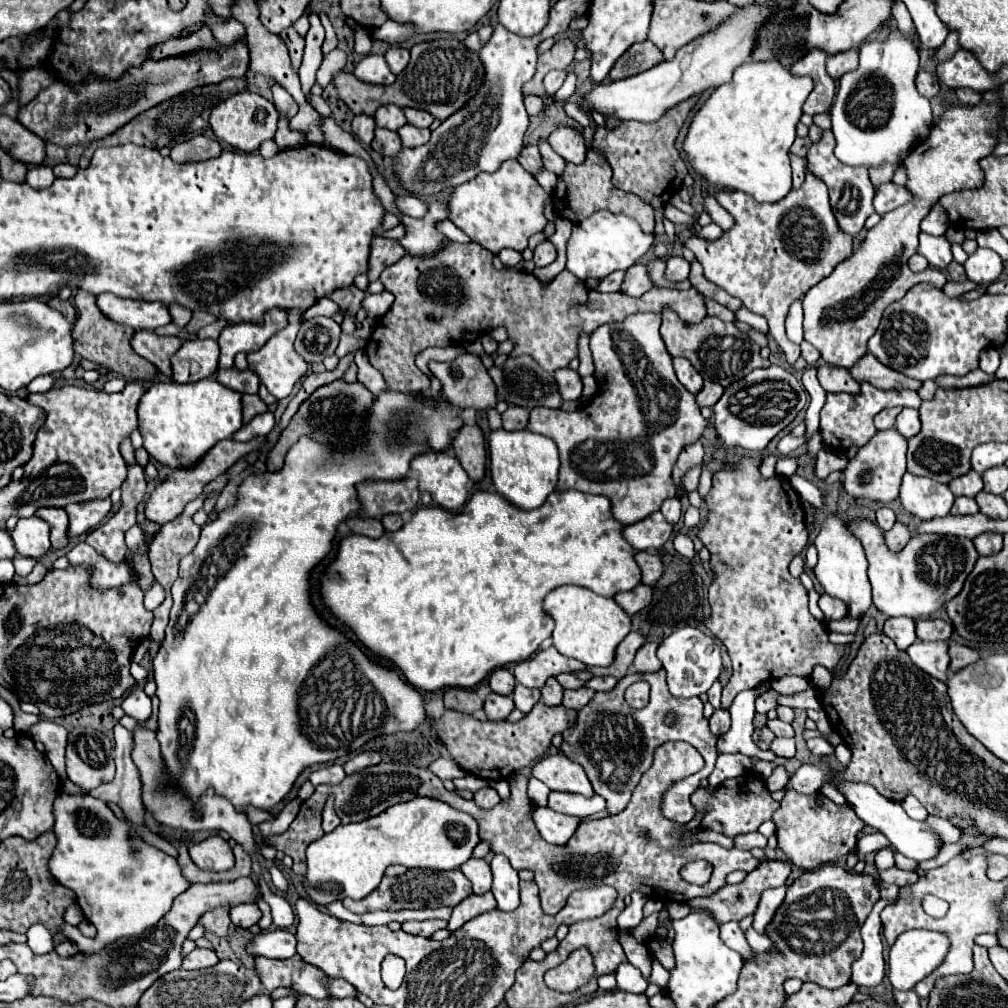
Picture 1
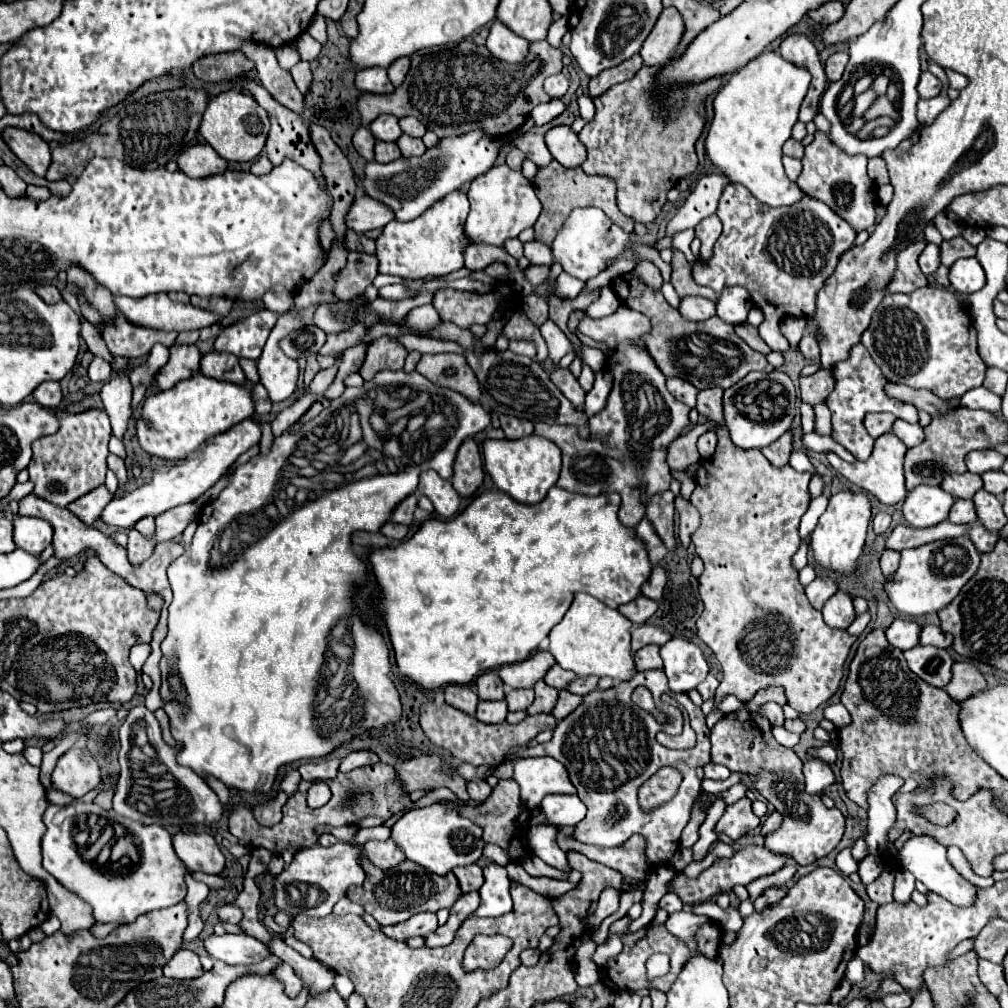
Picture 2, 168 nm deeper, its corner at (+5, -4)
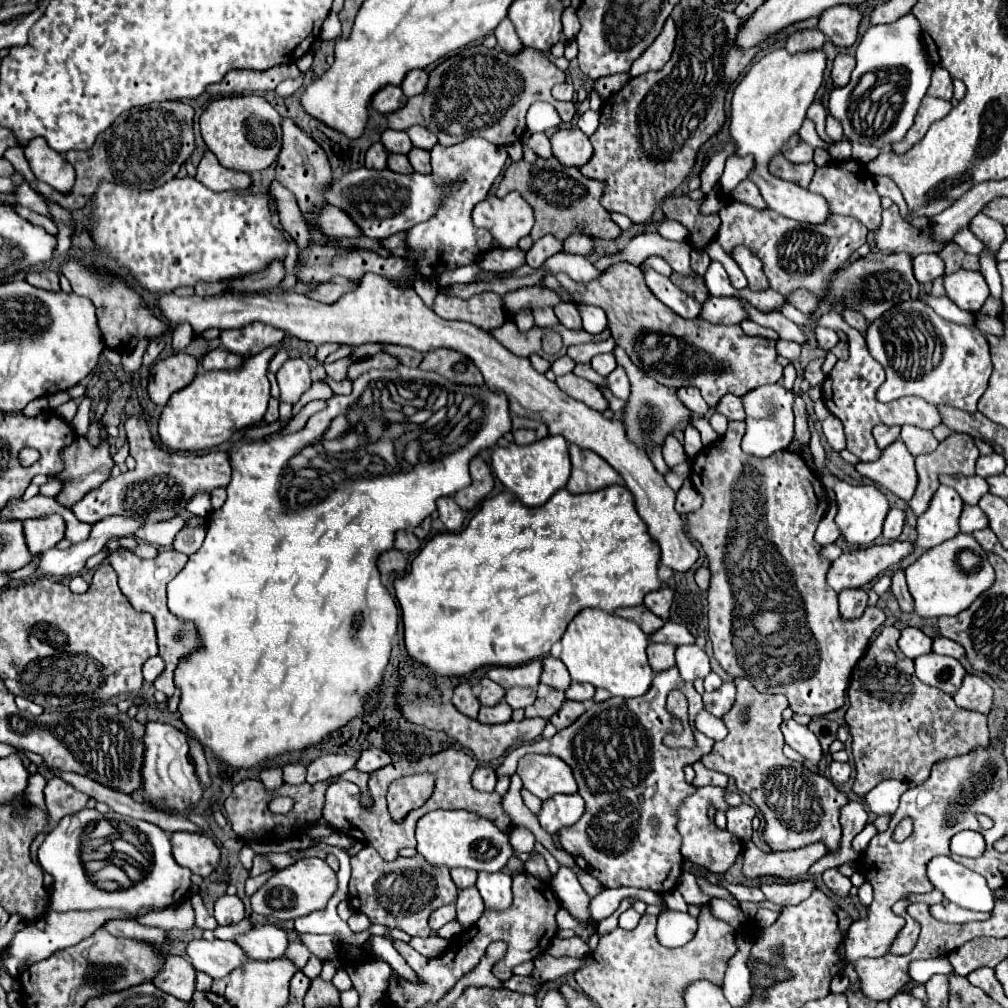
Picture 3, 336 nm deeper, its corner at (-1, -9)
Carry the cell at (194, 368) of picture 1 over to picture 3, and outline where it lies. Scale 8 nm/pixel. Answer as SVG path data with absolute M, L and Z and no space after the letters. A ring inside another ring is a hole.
M183 352L173 354L165 360L159 360L153 366L149 384L147 384L147 394L151 402L157 406L165 406L173 392L179 392L179 388L185 388L187 384L191 384L197 370L199 370L197 360Z

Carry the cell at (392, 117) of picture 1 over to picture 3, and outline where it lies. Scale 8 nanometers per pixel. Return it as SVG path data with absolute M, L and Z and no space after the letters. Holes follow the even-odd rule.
M385 130L381 136L381 142L393 154L409 154L413 148L409 136L405 132L397 132L397 130Z

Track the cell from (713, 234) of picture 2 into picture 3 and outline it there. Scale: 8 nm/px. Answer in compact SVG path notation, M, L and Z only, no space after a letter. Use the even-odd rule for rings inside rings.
M693 250L693 252L691 252L691 268L693 268L699 276L705 274L709 262L711 262L711 258L707 256L707 252L699 252L699 250Z

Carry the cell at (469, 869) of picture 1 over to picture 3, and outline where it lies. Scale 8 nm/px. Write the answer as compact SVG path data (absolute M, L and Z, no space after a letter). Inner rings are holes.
M453 868L451 870L451 878L453 878L457 888L469 888L469 886L475 886L477 872L469 870L469 868Z

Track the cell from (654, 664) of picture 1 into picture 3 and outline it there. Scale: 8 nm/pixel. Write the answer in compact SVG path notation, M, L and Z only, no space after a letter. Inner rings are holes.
M651 642L647 646L649 664L655 672L663 672L671 666L675 666L675 646L673 644L655 644Z

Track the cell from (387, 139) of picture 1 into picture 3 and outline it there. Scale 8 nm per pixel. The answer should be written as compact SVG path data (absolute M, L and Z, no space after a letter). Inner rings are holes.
M389 154L387 164L389 164L389 170L393 170L393 172L399 172L399 174L413 174L413 168L411 168L411 164L409 164L407 156Z

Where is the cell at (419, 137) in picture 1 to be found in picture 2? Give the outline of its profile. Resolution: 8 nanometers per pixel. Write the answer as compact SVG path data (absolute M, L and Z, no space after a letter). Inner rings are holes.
M401 135L397 139L397 145L401 149L401 155L403 157L413 157L413 155L423 155L425 153L425 143L421 139L415 139L415 137L409 137L409 135Z

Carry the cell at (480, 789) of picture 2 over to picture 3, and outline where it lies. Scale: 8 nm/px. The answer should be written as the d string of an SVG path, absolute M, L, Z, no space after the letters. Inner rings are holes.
M479 766L475 772L473 772L473 786L481 792L493 792L495 790L495 784L497 784L497 774L493 768L489 766Z

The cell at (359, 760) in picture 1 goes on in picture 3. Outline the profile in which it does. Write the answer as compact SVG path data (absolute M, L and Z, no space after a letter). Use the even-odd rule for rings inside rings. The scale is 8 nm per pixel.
M369 748L369 750L365 750L365 752L361 754L361 758L357 760L355 768L361 770L361 772L371 774L371 772L375 772L375 770L387 766L387 764L391 764L391 758L389 758L387 752L379 750L379 748Z

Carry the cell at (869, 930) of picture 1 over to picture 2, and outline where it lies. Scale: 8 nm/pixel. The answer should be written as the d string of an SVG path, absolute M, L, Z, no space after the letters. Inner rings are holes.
M853 957L845 969L845 981L849 981L849 985L857 985L857 983L865 981L865 975L867 975L865 963L859 957Z

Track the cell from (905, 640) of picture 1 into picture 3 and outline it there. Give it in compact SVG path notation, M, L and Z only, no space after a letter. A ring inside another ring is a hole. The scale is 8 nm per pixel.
M905 628L899 638L901 652L911 660L915 660L917 656L923 656L923 654L929 654L931 644L933 644L933 640L929 636L925 636L919 628Z

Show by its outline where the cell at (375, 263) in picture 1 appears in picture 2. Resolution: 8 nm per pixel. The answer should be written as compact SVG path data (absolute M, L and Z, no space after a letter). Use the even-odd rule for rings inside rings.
M351 251L347 259L347 267L341 269L337 285L333 289L337 299L353 299L361 295L377 277L379 265L377 265L377 255L369 253L359 253Z

